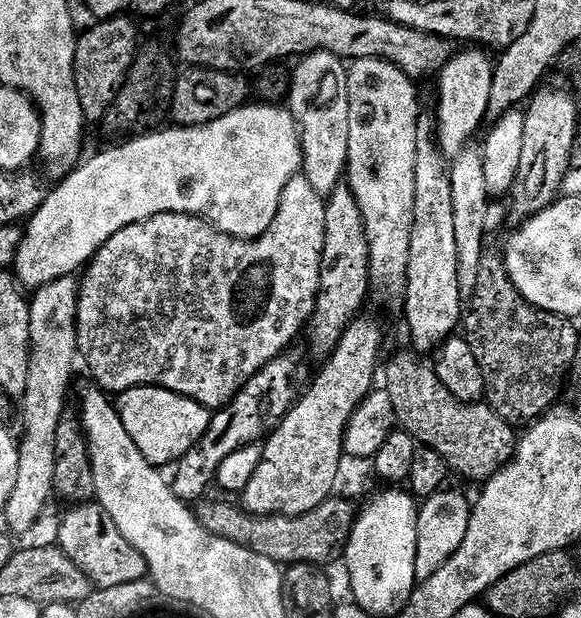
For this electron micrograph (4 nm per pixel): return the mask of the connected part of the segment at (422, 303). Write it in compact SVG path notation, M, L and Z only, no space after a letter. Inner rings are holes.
M421 114L417 121L417 156L414 160L414 223L410 233L409 267L407 287L402 296L404 315L408 318L408 331L417 352L435 352L447 342L461 326L462 302L458 287L458 254L454 241L454 208L451 197L451 177L449 164L434 138L434 119L431 114Z

